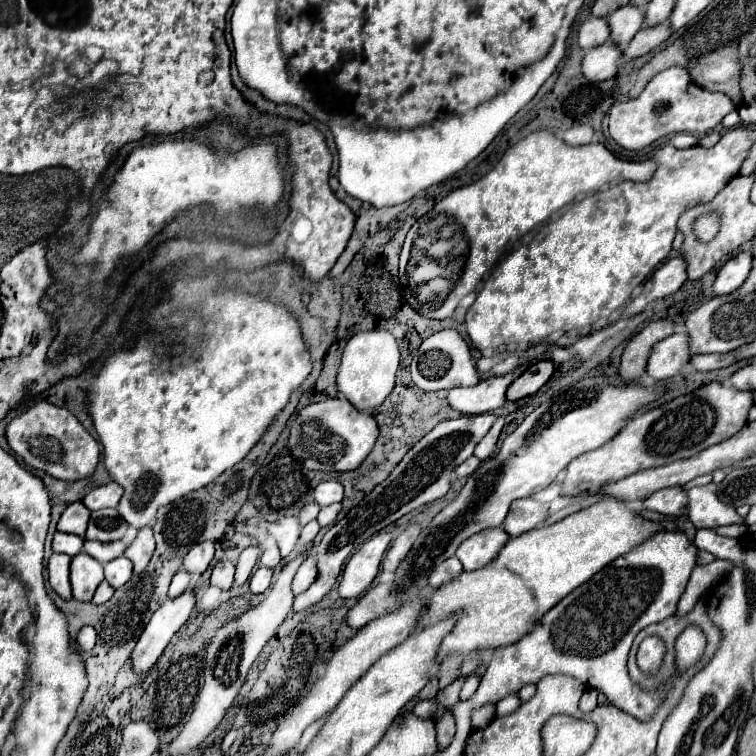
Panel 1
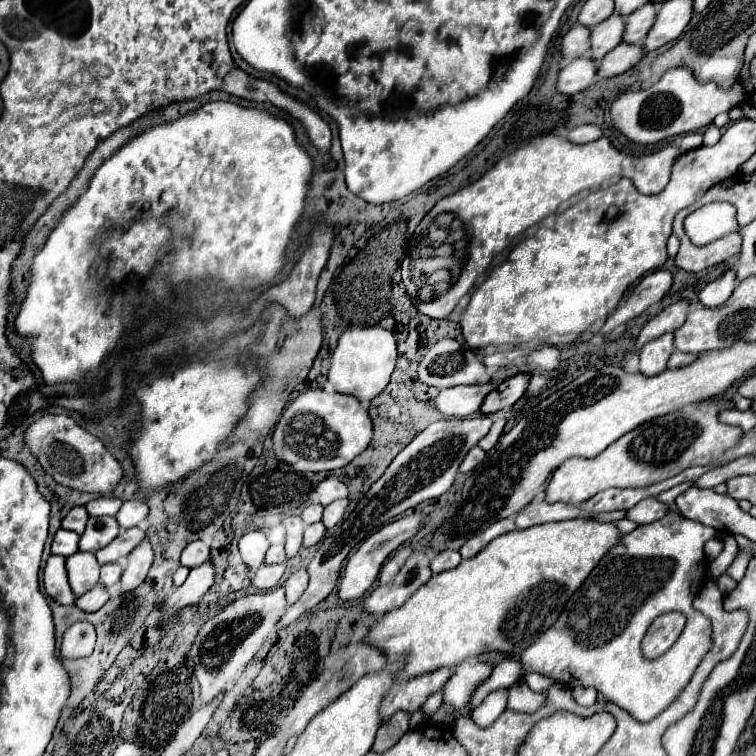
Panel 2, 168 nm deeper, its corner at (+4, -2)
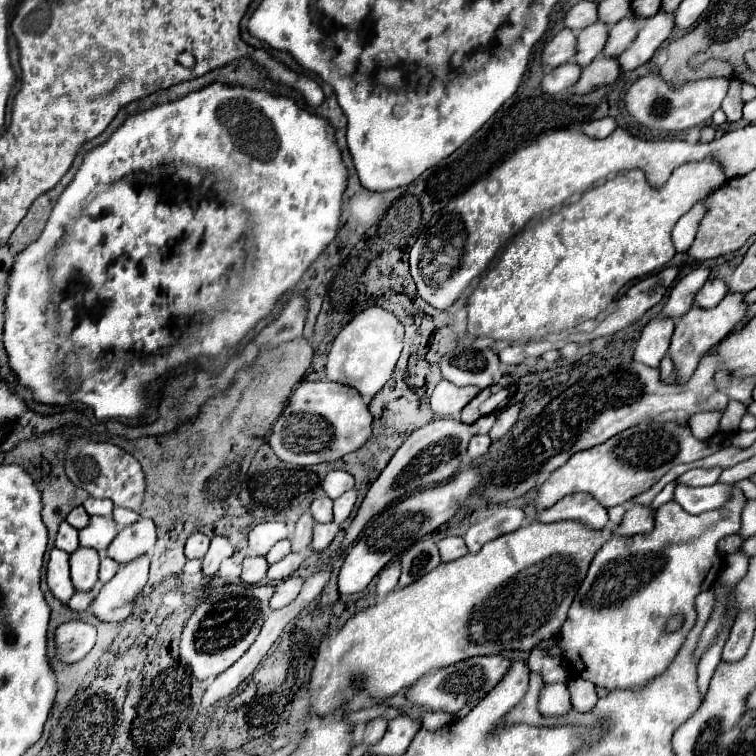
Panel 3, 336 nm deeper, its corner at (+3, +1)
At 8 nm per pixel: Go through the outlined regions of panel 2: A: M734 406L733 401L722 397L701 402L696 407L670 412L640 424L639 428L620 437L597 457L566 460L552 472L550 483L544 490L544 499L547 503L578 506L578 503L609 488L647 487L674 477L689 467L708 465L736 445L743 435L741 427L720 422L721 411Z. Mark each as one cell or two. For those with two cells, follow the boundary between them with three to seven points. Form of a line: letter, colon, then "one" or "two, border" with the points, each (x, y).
A: one

